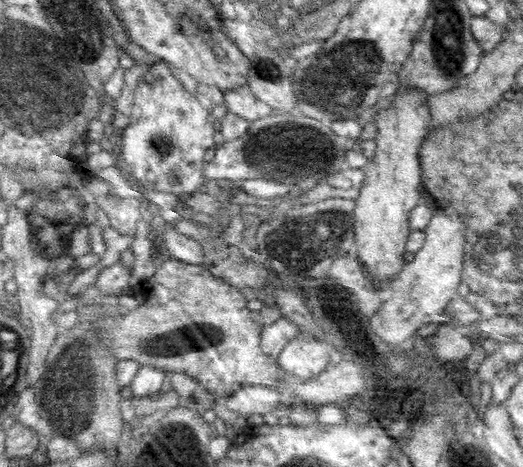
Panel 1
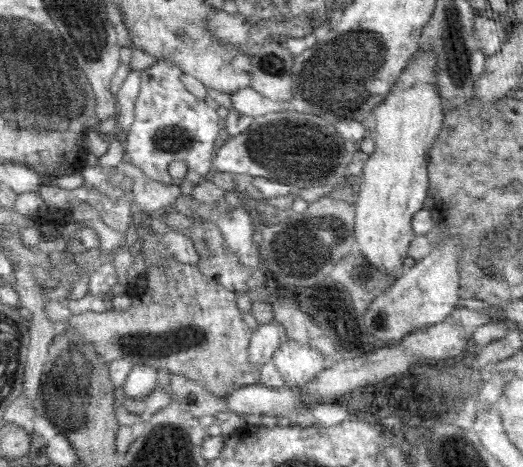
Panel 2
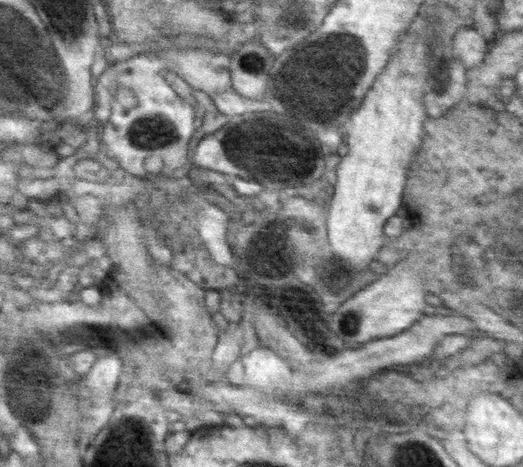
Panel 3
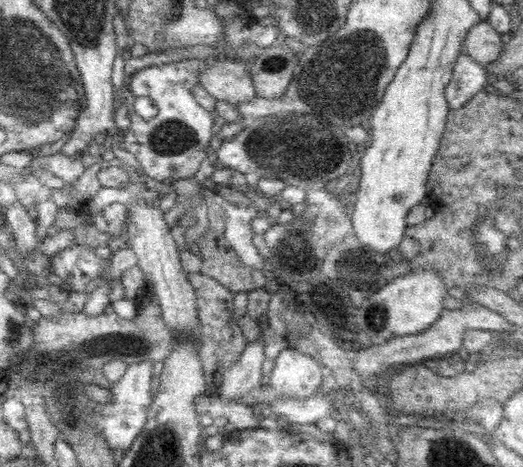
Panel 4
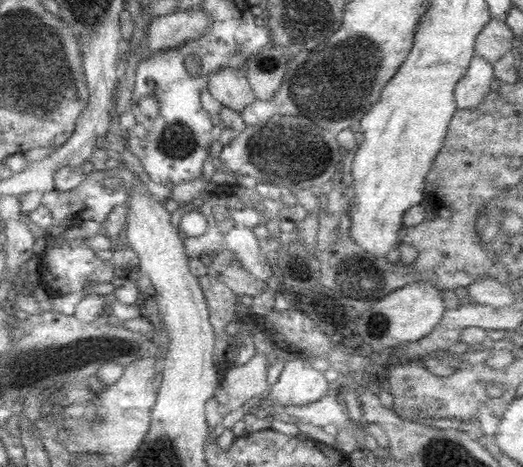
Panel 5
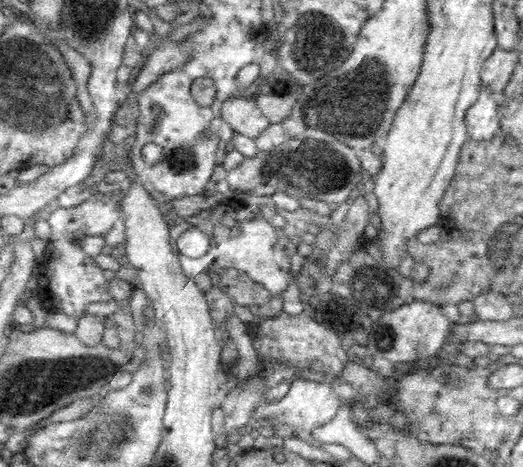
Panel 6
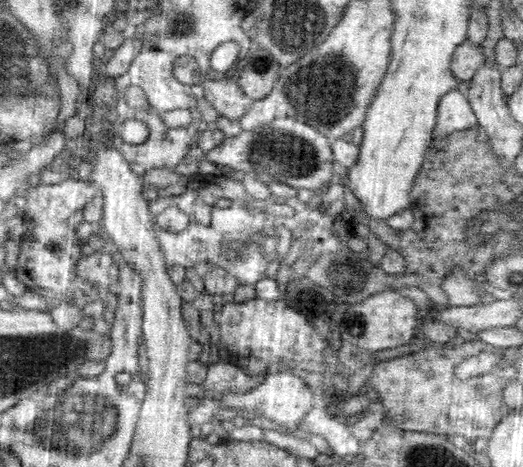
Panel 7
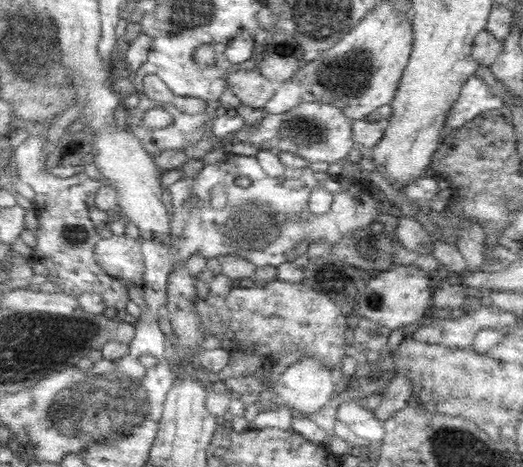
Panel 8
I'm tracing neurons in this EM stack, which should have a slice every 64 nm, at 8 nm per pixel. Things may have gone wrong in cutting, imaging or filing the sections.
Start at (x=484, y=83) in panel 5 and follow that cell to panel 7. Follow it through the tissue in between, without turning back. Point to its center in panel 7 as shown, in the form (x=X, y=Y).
(x=456, y=114)

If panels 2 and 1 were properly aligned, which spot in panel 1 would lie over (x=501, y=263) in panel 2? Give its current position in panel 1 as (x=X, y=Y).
(x=497, y=258)

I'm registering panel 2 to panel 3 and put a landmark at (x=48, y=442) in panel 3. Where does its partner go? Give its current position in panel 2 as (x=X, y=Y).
(x=85, y=452)

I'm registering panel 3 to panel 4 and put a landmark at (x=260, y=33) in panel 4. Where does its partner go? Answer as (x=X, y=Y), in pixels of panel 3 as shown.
(x=239, y=29)

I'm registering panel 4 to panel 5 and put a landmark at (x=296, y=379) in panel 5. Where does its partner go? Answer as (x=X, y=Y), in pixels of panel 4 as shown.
(x=291, y=375)

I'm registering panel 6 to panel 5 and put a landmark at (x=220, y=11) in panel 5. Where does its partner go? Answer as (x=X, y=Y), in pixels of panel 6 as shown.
(x=231, y=36)

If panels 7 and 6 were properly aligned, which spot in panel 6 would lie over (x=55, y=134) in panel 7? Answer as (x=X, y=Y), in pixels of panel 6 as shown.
(x=75, y=155)

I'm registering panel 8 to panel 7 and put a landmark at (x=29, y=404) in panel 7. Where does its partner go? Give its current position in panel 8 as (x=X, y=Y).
(x=53, y=385)

